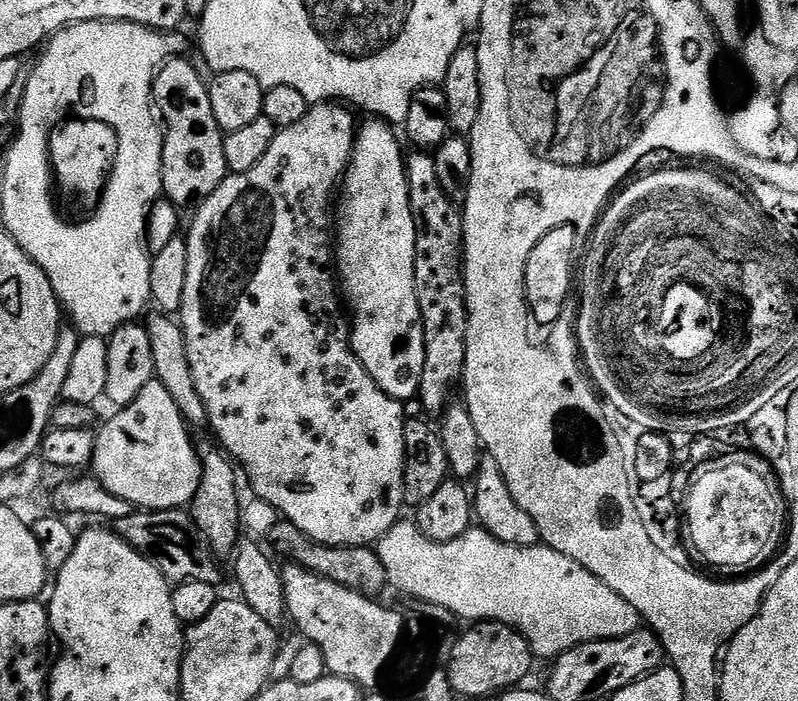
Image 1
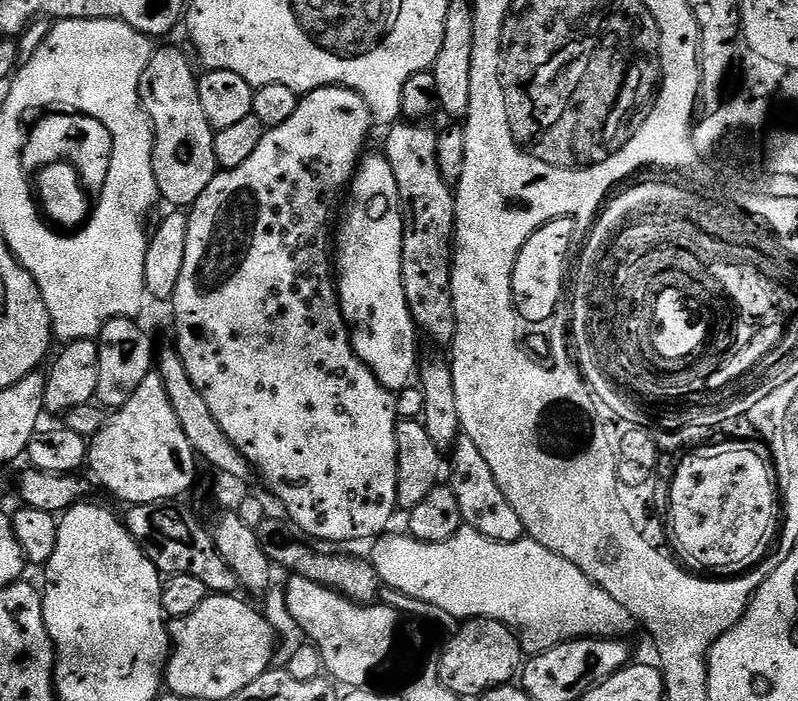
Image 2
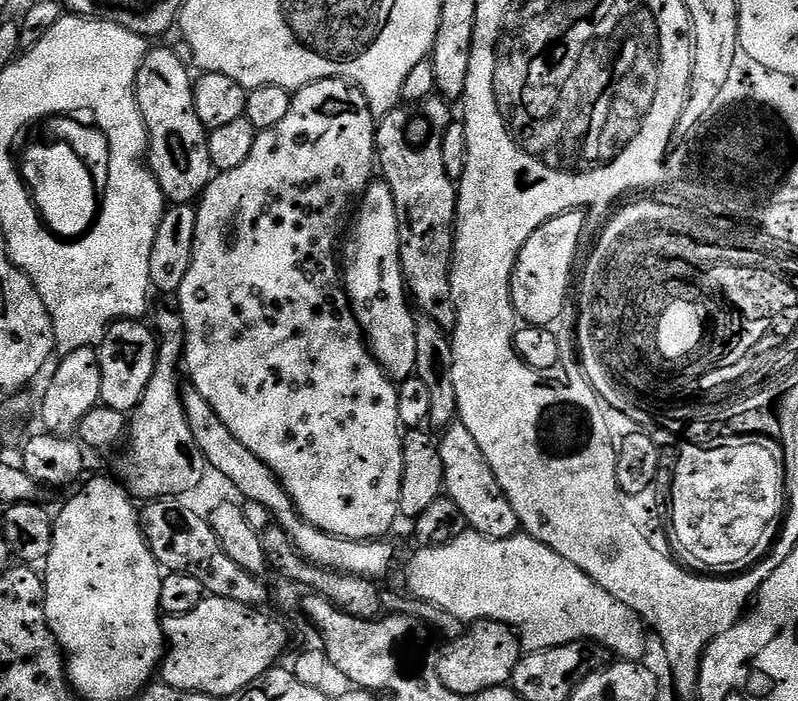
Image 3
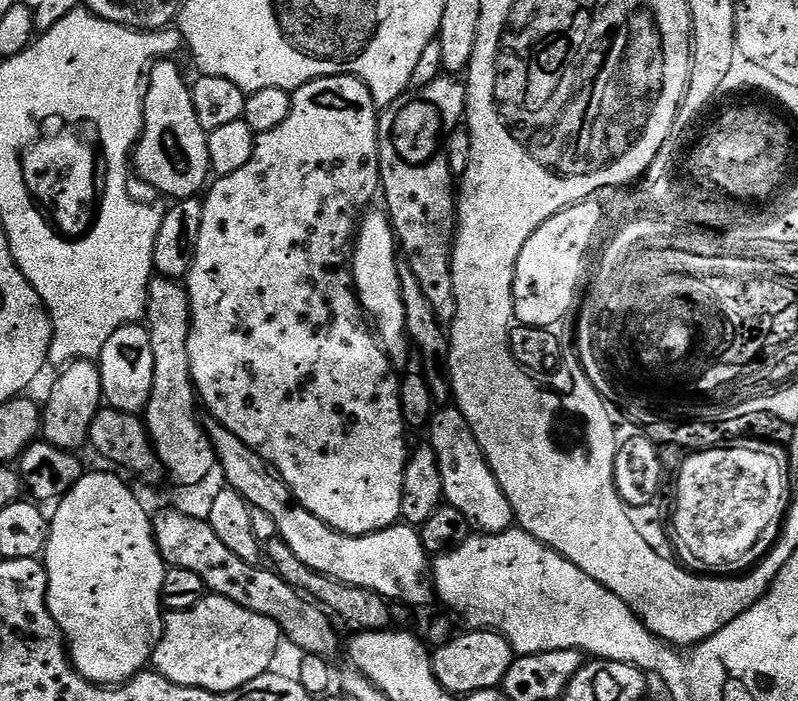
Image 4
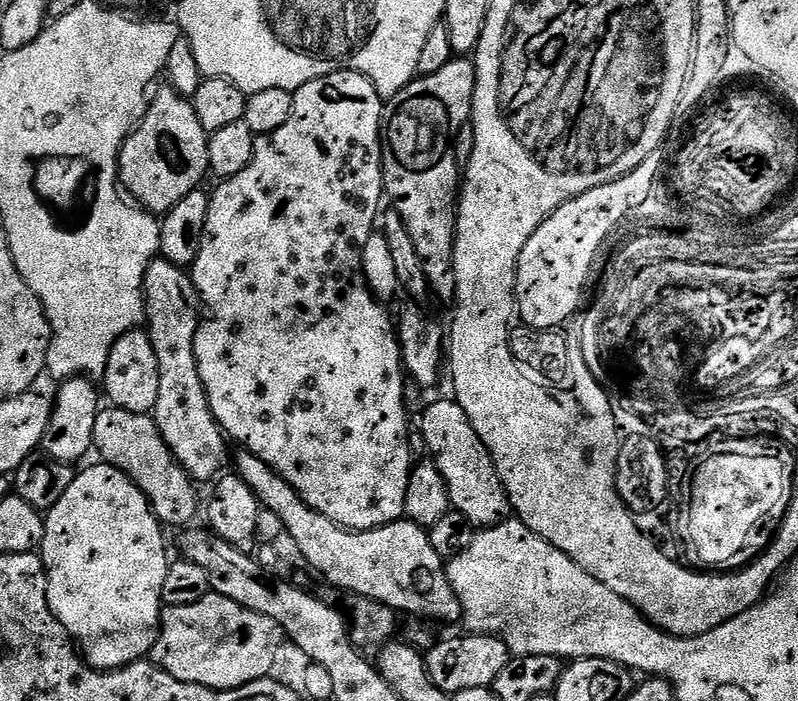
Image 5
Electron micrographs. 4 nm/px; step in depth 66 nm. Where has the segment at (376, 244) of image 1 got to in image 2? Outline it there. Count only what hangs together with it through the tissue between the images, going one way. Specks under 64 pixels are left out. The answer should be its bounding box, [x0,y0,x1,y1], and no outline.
[334,154,418,394]

